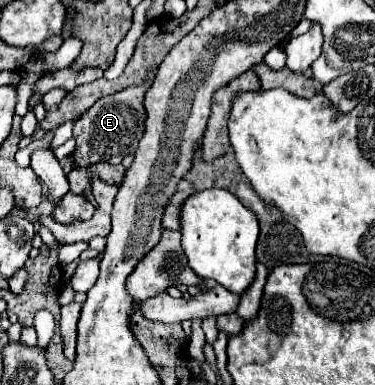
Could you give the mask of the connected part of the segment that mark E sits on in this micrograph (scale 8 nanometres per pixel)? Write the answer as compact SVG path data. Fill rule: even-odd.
M131 85L113 95L101 97L91 109L87 109L73 127L75 151L73 163L77 167L89 167L99 161L121 163L127 155L135 153L139 137L143 137L143 95L147 85Z

